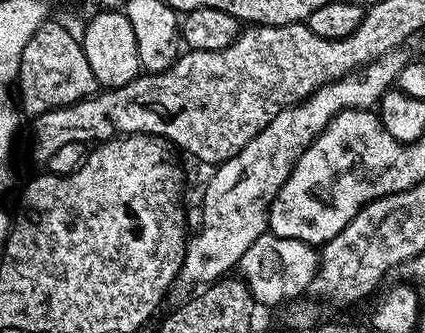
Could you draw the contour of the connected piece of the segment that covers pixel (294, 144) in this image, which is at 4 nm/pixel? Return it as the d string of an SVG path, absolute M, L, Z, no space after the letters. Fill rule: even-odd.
M400 50L392 51L359 71L315 89L301 103L284 108L243 150L235 153L235 157L216 164L214 171L217 172L210 177L205 196L201 199L201 228L194 235L192 232L186 242L185 260L177 275L176 290L192 292L202 285L215 283L228 276L232 267L234 270L240 264L243 253L247 253L247 249L251 249L251 245L266 234L269 206L283 181L287 181L289 168L296 165L311 141L315 141L315 137L327 129L336 115L344 111L376 108L381 98L396 84L397 74L405 68L407 59L401 54Z

